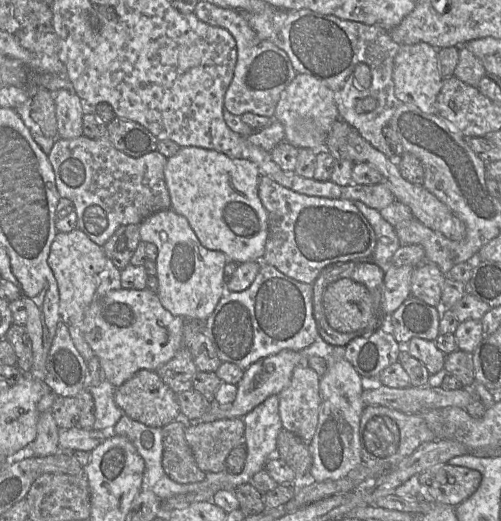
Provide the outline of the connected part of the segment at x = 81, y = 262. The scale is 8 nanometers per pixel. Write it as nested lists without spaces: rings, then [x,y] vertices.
[[[77,228],[68,233],[57,232],[50,248],[48,265],[57,280],[61,321],[69,329],[76,349],[86,362],[95,354],[84,339],[83,320],[85,311],[96,297],[99,273],[103,270],[105,263],[106,255],[103,248],[94,243],[80,229]]]

